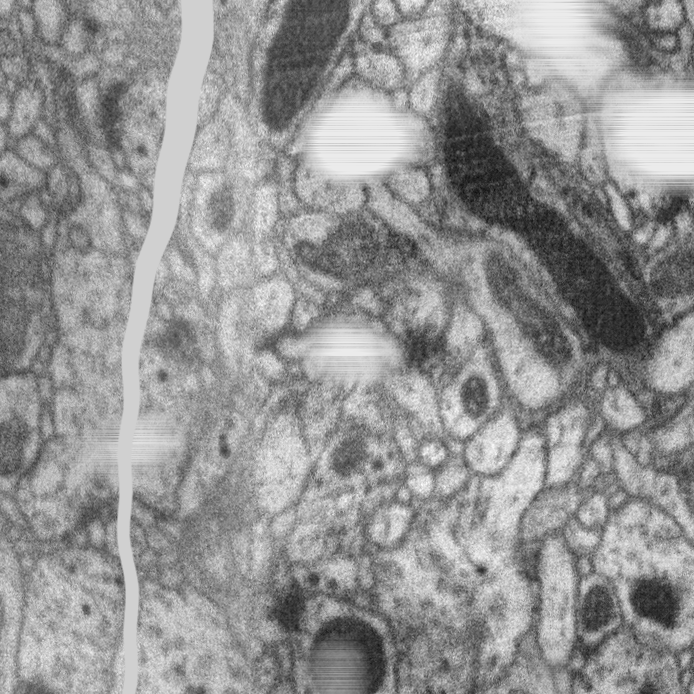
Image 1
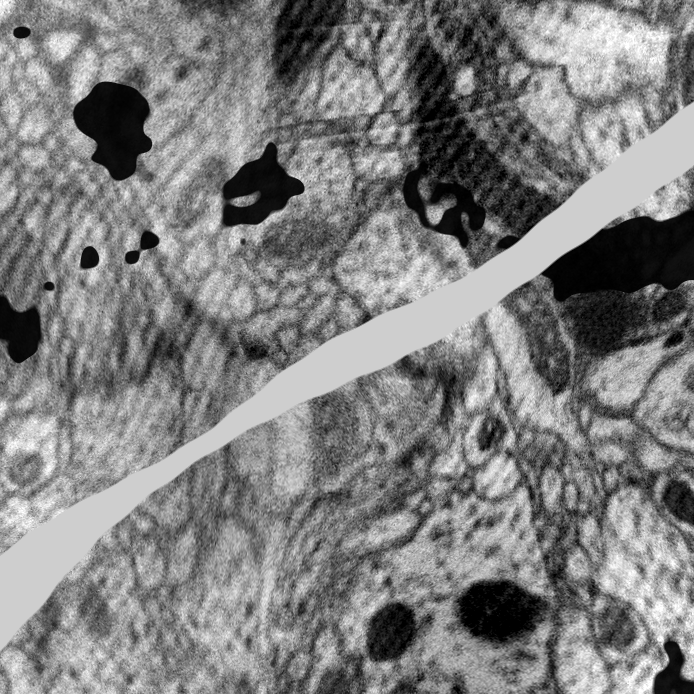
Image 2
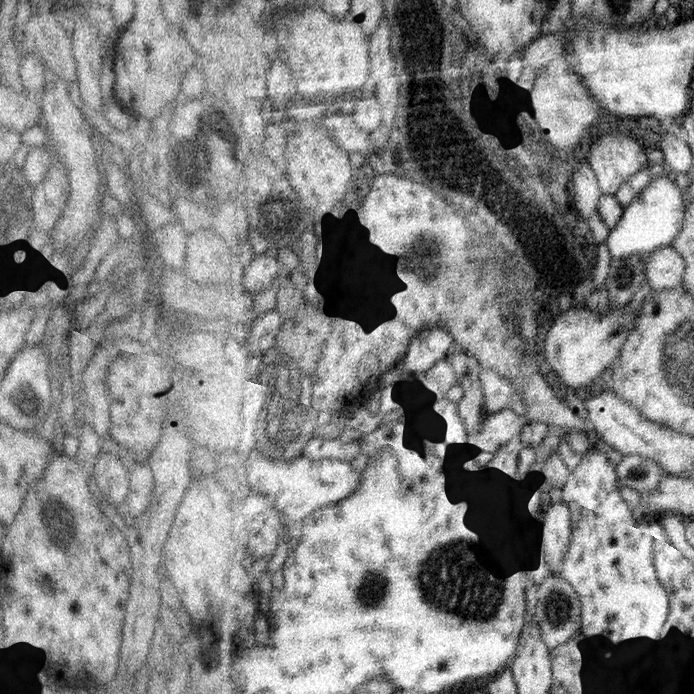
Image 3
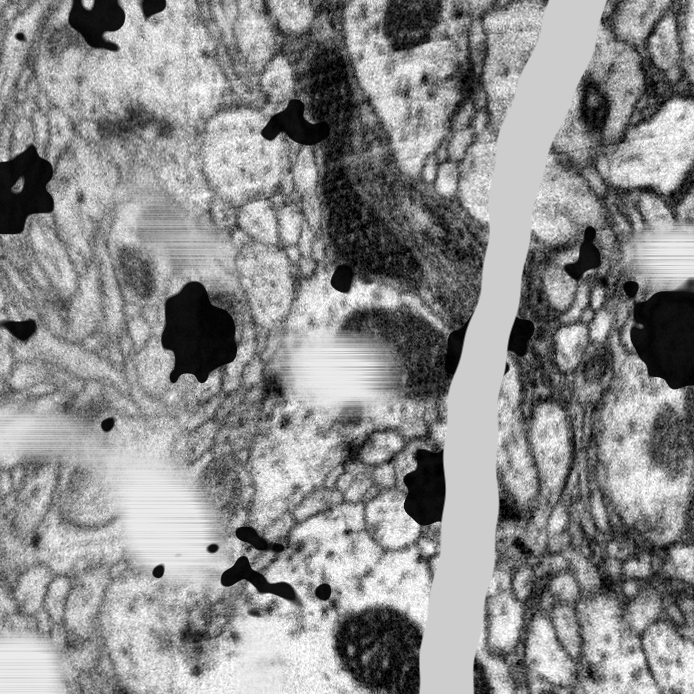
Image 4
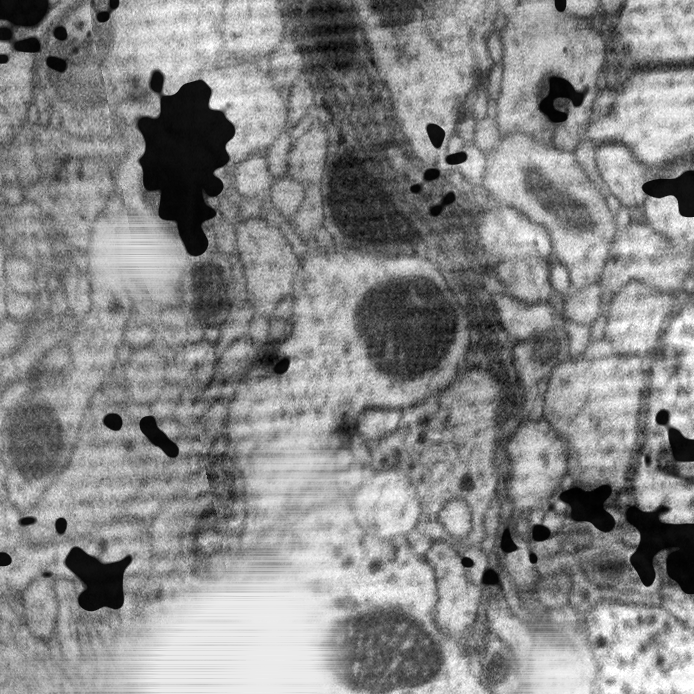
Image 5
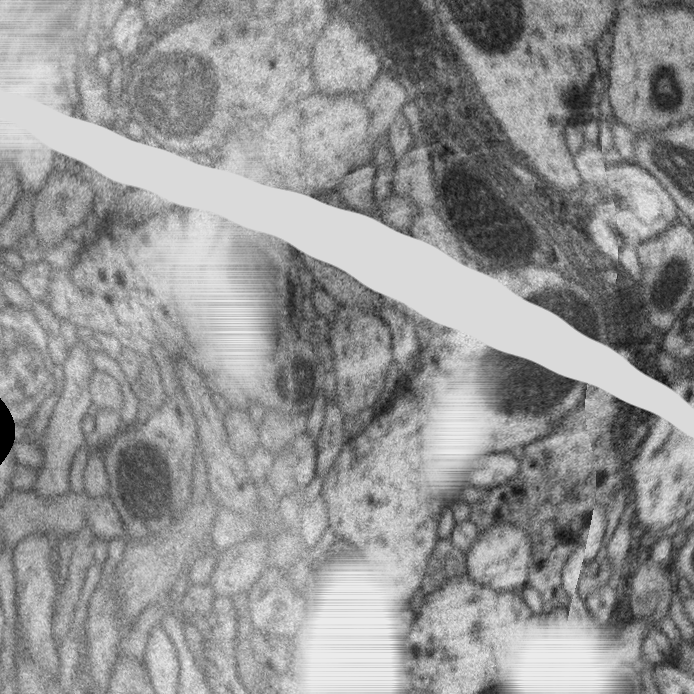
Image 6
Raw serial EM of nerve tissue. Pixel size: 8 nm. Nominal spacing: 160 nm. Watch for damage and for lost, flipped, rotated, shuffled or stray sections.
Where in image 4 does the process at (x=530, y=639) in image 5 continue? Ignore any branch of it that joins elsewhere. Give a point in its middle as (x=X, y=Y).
(x=547, y=659)

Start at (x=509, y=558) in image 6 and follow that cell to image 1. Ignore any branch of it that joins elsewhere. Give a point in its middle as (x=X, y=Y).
(x=491, y=451)

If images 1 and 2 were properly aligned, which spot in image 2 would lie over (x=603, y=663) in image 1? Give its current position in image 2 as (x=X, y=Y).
(x=634, y=669)

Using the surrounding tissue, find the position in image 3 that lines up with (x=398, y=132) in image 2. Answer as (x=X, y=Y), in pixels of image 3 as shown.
(x=398, y=104)

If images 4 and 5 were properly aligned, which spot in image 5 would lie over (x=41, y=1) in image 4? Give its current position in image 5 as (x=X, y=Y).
(x=57, y=0)

